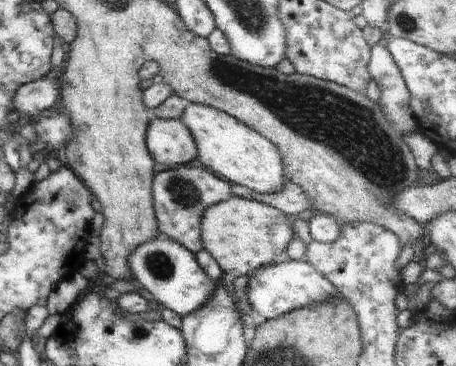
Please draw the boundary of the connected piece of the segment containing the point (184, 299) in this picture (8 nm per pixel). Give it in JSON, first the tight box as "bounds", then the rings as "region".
{"bounds":[130,234,219,319],"region":[[[159,234],[150,242],[138,246],[130,256],[130,272],[133,279],[162,307],[179,314],[182,319],[202,310],[218,288],[219,282],[212,280],[198,265],[195,255],[182,248],[178,242]]]}

